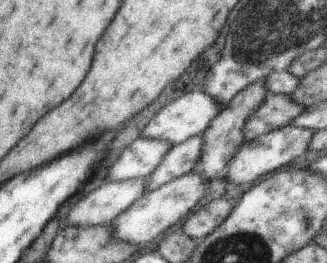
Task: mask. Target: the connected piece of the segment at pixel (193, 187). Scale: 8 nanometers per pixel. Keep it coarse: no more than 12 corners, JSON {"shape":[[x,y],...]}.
{"shape":[[191,171],[141,199],[111,223],[139,247],[175,228],[210,181]]}

